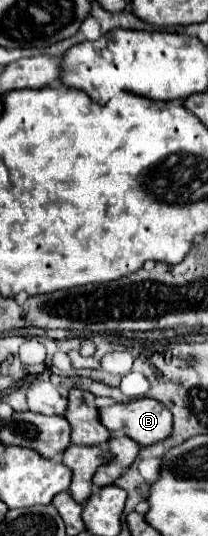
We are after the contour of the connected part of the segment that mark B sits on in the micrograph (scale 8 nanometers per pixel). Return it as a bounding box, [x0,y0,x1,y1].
[100,399,172,447]

